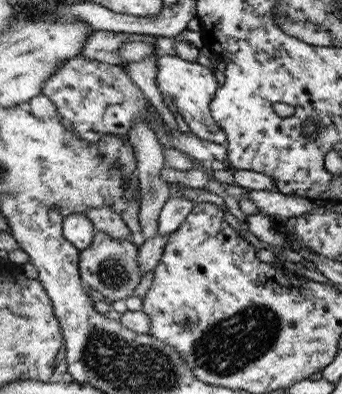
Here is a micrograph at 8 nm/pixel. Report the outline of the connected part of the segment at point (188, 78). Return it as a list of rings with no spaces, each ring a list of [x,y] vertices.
[[[158,53],[157,59],[155,59],[155,86],[157,86],[163,102],[169,98],[175,104],[175,112],[181,116],[181,120],[187,124],[196,138],[205,142],[225,145],[225,134],[211,118],[209,112],[209,101],[218,87],[212,71],[199,65],[196,61],[184,61],[177,56]]]

